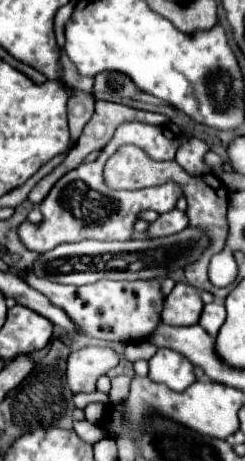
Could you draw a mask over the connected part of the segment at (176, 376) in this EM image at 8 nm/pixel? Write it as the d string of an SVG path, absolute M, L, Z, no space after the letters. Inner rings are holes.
M158 348L158 352L150 358L148 378L154 382L162 382L176 392L186 390L196 380L190 360L168 348Z

